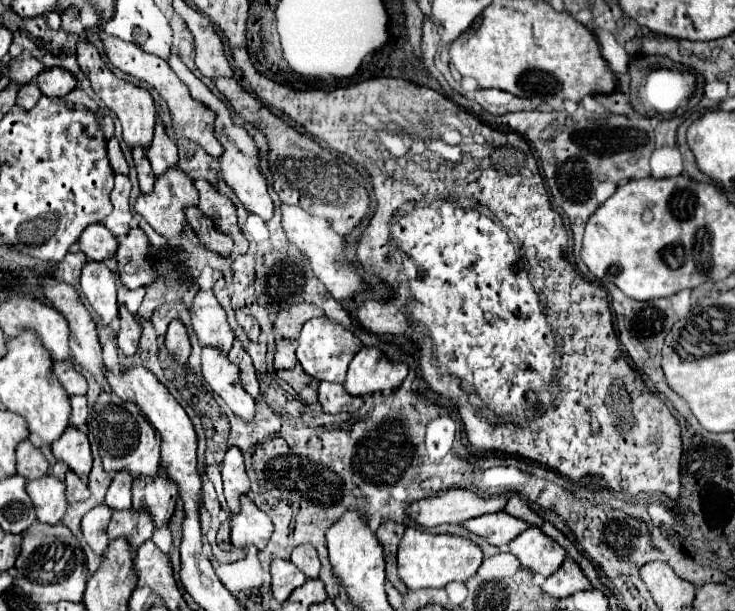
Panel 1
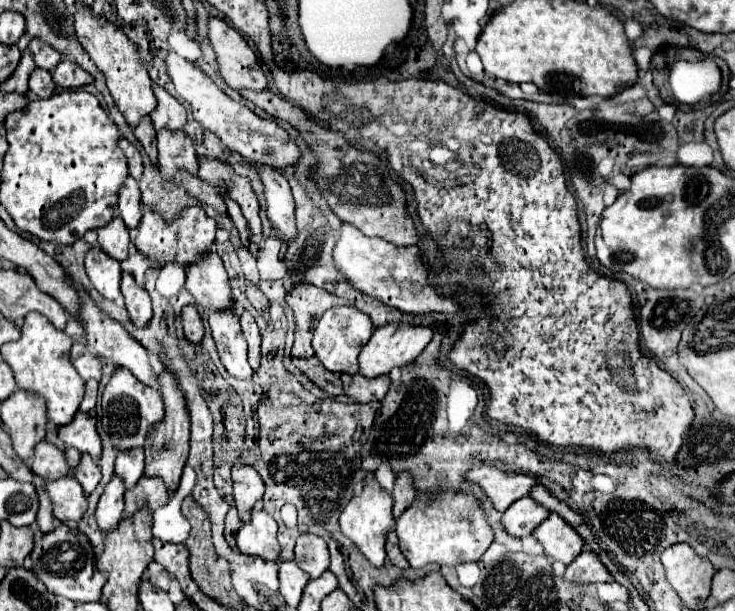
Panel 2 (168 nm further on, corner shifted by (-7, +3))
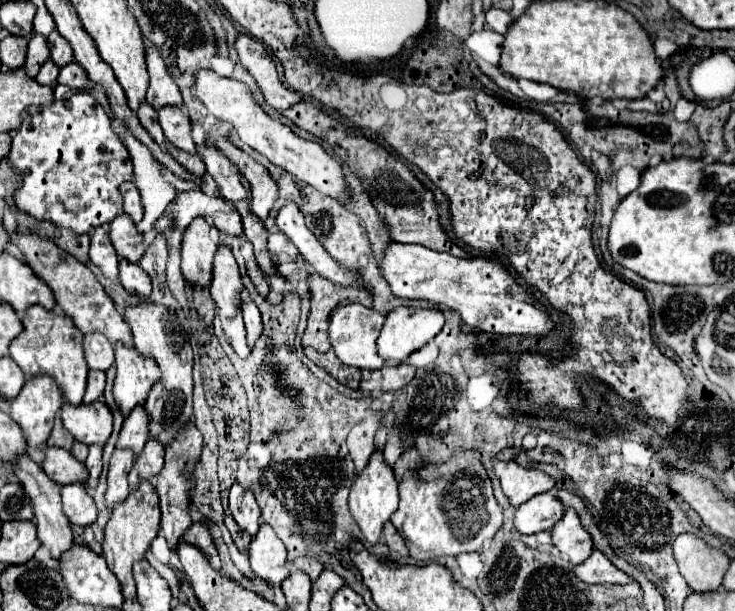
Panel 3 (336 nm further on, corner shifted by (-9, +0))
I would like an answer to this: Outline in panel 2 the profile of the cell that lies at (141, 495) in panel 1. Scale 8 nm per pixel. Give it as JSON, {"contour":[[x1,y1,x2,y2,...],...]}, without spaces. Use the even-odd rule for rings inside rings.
{"contour":[[166,362,158,370,158,384,160,384,160,394,164,398,164,418,156,426,152,426,152,430,148,430,148,438,144,442,144,450,146,450,144,474,160,476,166,482,168,492,174,494,190,450,190,414,188,414,184,390,178,384,178,376,166,366]]}

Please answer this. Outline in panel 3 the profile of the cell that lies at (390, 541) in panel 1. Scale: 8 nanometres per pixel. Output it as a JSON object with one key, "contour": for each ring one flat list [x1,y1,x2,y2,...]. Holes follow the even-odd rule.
{"contour":[[408,449,408,451,404,451,404,453,400,455,400,459,396,461,396,465,394,465,394,475,396,475,398,481,402,481,402,477,404,477,406,471,414,471,414,469,420,469,420,467,422,467,422,461,420,461,418,451,416,451,416,449]]}

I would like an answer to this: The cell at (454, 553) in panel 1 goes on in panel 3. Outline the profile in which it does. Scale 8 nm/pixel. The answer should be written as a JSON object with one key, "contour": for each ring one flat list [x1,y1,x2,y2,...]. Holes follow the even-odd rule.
{"contour":[[462,451,448,463,426,465,420,471,406,473,400,483,400,505,390,521,404,537,414,561,428,563,436,557,478,551,502,527,502,511,480,463,480,453]]}

